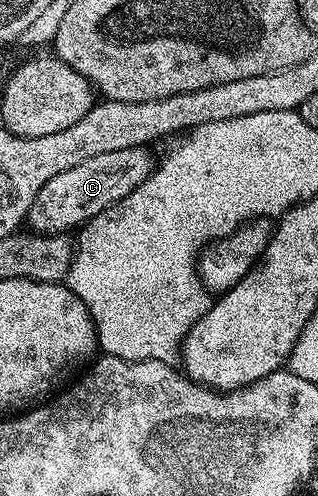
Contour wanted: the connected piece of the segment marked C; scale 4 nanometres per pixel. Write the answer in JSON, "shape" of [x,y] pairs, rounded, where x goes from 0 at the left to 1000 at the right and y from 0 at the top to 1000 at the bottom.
{"shape":[[[459,294],[340,302],[340,310],[302,310],[302,319],[274,319],[264,327],[252,327],[252,335],[226,335],[226,343],[201,343],[201,351],[176,351],[176,359],[151,359],[151,367],[126,375],[126,391],[113,391],[94,417],[91,458],[123,472],[201,472],[220,464],[214,460],[242,462],[267,454],[292,435],[311,435],[318,427],[355,419],[403,391],[415,391],[415,383],[437,379],[484,345],[491,323],[472,317],[472,304],[475,300]]]}

